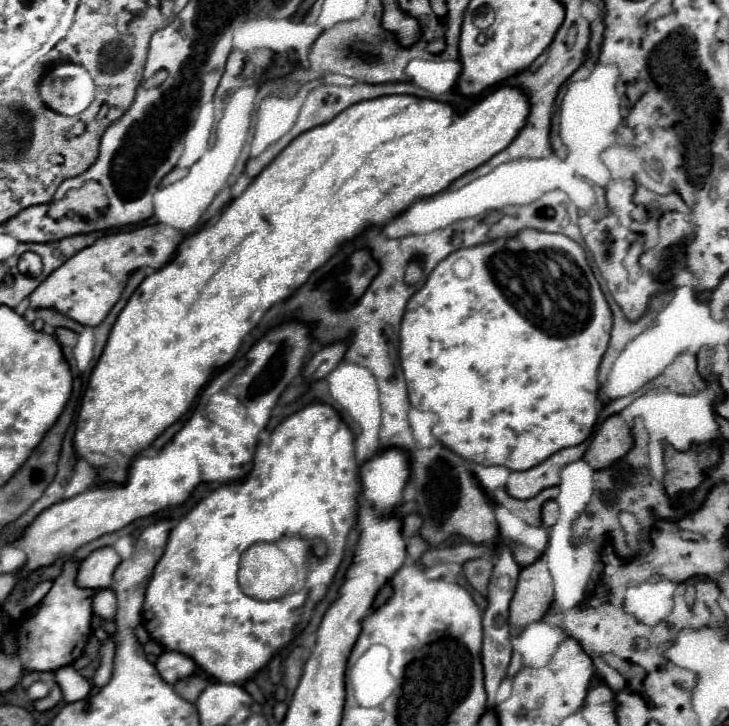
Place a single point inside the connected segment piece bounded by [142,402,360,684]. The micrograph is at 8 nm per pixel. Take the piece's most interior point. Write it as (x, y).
(304, 483)

